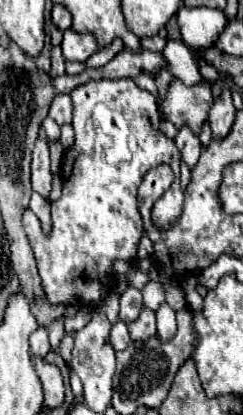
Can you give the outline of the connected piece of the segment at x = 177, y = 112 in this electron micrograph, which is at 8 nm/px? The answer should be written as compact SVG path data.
M173 78L169 82L169 90L161 104L161 110L163 116L169 122L173 122L177 128L189 126L199 136L203 124L207 122L211 106L213 106L211 86L197 84L189 88L181 80Z

